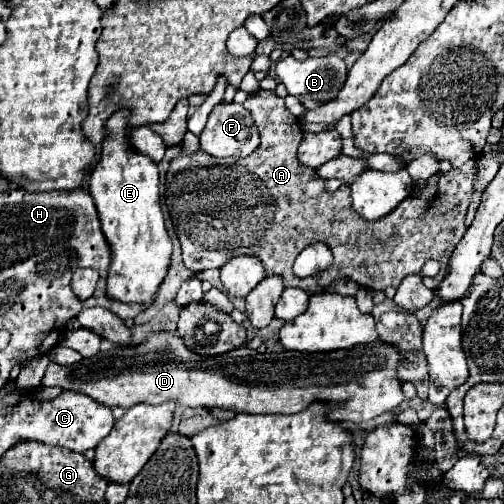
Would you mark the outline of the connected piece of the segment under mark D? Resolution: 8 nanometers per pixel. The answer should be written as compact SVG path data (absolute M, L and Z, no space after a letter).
M162 330L152 332L136 346L118 346L108 354L86 358L74 366L60 366L50 360L42 386L84 392L110 408L130 408L140 402L156 406L178 402L190 408L208 410L222 408L250 414L294 414L314 400L344 400L344 406L334 408L330 418L358 424L396 412L402 404L402 380L396 378L400 358L400 350L382 340L332 352L284 350L282 354L260 354L242 346L210 358L188 350L176 332Z

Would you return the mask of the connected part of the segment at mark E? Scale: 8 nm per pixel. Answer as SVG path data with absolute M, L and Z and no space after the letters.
M120 108L106 120L100 162L90 174L88 190L98 208L102 232L112 248L106 292L122 302L140 302L150 306L170 268L172 244L160 210L158 166L150 156L144 156L132 148L130 114L130 108Z

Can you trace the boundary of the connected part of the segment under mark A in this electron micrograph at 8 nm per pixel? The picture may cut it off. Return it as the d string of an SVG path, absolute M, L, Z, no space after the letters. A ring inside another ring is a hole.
M256 90L248 94L244 108L252 114L260 132L260 146L248 158L214 158L210 154L204 154L204 150L196 150L194 154L180 152L170 160L166 172L166 206L174 222L182 246L182 258L188 270L200 272L208 268L222 268L234 256L254 254L262 260L266 276L280 274L284 278L284 286L298 286L308 294L324 292L338 278L350 278L362 288L384 292L390 286L396 288L406 276L420 274L426 260L438 260L438 276L422 278L428 288L438 288L438 284L446 276L448 260L466 232L464 216L474 196L478 156L470 158L460 168L452 168L446 174L436 172L432 178L428 178L424 188L416 188L388 216L370 222L362 216L356 216L356 210L348 200L348 186L340 186L336 192L328 192L326 180L320 178L316 170L300 164L296 154L302 138L302 126L298 118L286 110L280 96L270 90ZM314 242L324 242L334 248L334 264L328 270L302 280L294 276L292 262L306 246Z

